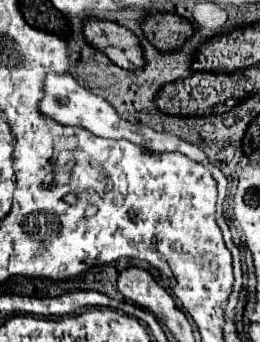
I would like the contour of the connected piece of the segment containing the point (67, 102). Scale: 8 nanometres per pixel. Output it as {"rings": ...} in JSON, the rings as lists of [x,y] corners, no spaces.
{"rings":[[[49,73],[49,77],[45,79],[45,97],[41,99],[39,109],[41,109],[47,117],[53,117],[55,121],[59,121],[61,125],[79,125],[79,127],[85,127],[87,131],[91,131],[91,133],[95,133],[95,135],[99,135],[99,137],[127,139],[127,141],[131,141],[131,143],[135,143],[135,145],[139,145],[139,147],[145,147],[145,149],[157,151],[157,153],[163,153],[163,151],[179,151],[179,153],[191,157],[193,161],[205,165],[205,167],[211,171],[211,175],[215,177],[215,181],[217,181],[219,185],[225,185],[223,173],[221,173],[217,167],[213,167],[213,165],[209,163],[207,155],[205,155],[201,149],[197,149],[195,145],[191,145],[191,143],[187,143],[187,141],[183,141],[183,139],[179,139],[179,137],[175,137],[175,135],[157,133],[157,131],[153,131],[151,127],[137,127],[137,125],[133,125],[133,123],[121,119],[119,113],[113,109],[113,105],[111,105],[109,101],[105,101],[103,97],[97,97],[95,93],[87,91],[85,87],[81,87],[71,75]]]}

